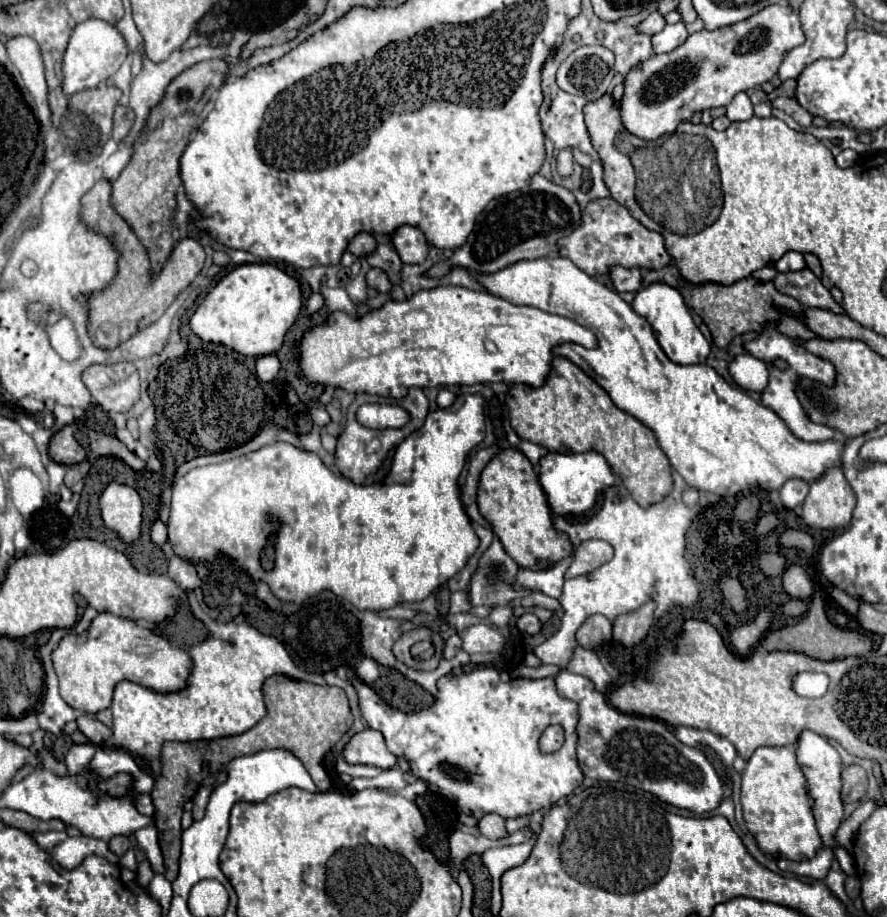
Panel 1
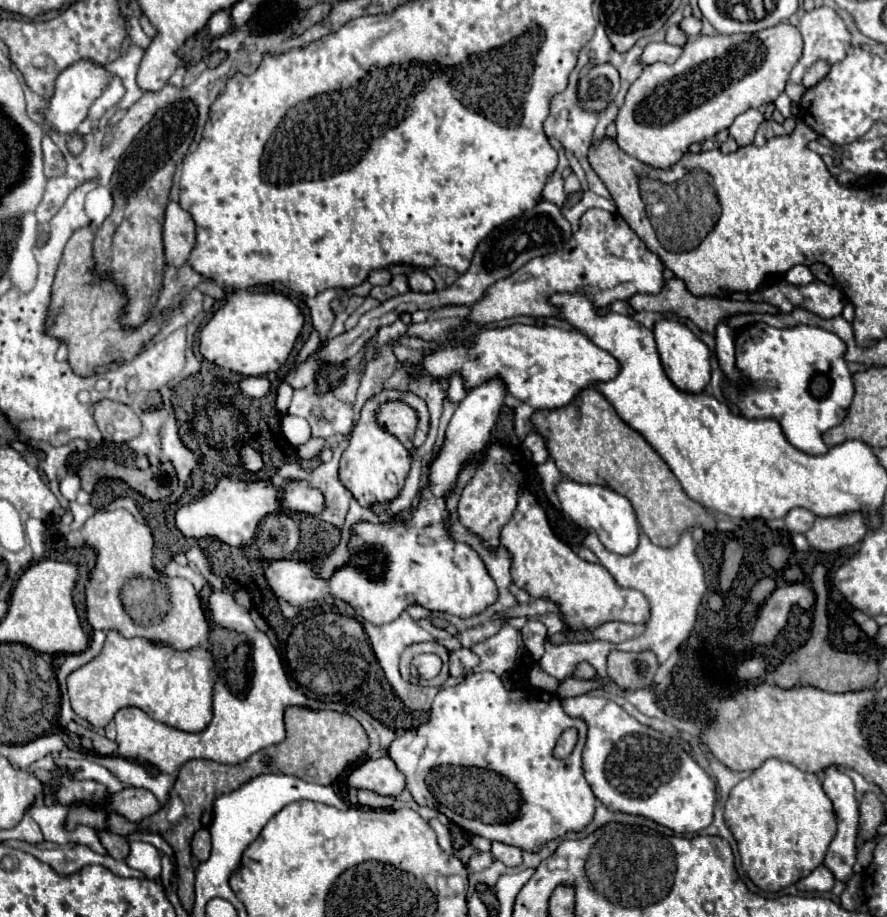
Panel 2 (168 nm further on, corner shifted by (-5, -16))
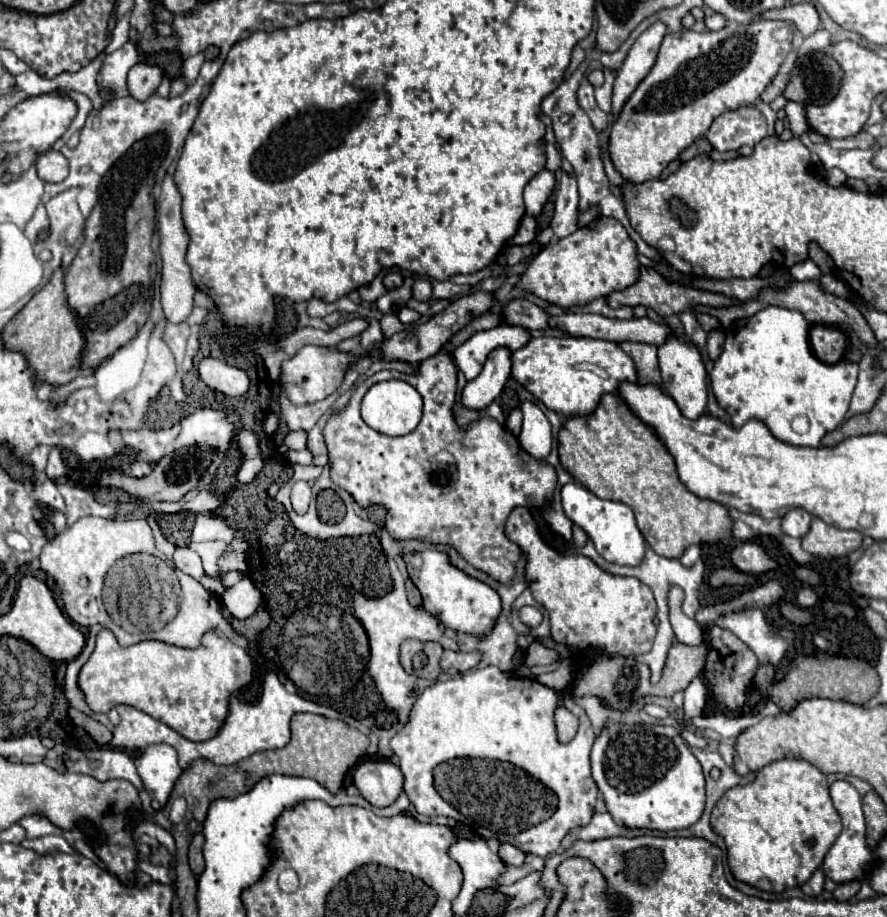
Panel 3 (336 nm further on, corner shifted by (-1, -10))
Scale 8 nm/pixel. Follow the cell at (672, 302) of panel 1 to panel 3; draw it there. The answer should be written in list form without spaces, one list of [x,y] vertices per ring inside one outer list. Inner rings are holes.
[[[668,336],[664,344],[658,346],[658,362],[662,370],[662,382],[664,390],[674,398],[678,408],[688,418],[698,418],[706,412],[706,398],[708,398],[708,384],[706,384],[706,368],[702,362],[702,356],[698,352],[698,346],[694,342],[680,340],[678,336]]]

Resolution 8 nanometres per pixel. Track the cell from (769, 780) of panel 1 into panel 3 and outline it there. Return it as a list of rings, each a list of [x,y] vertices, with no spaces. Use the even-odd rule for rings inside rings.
[[[776,760],[760,768],[750,784],[736,784],[718,800],[712,810],[712,828],[724,836],[728,864],[736,880],[768,892],[802,886],[822,864],[824,854],[842,830],[840,816],[832,806],[826,776],[804,760]]]

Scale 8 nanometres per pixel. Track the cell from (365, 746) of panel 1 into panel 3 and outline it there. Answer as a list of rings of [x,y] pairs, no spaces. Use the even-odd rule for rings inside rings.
[[[382,758],[382,760],[364,760],[354,768],[352,776],[360,794],[372,806],[390,806],[402,792],[402,770]]]

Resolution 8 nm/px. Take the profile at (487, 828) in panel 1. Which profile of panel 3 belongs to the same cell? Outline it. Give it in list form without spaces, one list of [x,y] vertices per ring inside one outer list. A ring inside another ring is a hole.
[[[508,842],[500,844],[498,856],[502,858],[502,862],[512,864],[512,866],[522,866],[522,862],[524,862],[524,858],[526,858],[524,852],[520,852],[516,846],[512,846],[512,844],[508,844]]]

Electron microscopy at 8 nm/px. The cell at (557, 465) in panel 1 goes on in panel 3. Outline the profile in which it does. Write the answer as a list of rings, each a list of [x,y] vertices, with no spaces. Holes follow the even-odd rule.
[[[578,482],[564,484],[560,490],[560,498],[562,498],[566,516],[574,524],[584,528],[584,532],[592,538],[592,542],[602,558],[606,558],[608,562],[626,564],[626,566],[636,566],[640,562],[640,558],[644,556],[644,550],[646,550],[646,542],[644,542],[642,532],[636,526],[634,512],[630,506],[626,506],[624,502],[616,502],[616,500],[602,500]]]

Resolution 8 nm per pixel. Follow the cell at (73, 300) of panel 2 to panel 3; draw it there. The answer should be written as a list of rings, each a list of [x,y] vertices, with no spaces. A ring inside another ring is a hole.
[[[58,266],[46,286],[16,314],[16,318],[4,328],[4,344],[12,350],[20,350],[28,356],[30,366],[36,370],[42,382],[62,386],[80,376],[82,356],[86,354],[88,340],[78,326],[78,314],[68,306],[64,292],[64,268]]]

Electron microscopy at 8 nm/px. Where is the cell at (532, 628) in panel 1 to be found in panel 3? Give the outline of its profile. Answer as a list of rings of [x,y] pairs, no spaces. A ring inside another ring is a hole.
[[[524,606],[524,608],[520,610],[520,620],[522,620],[526,626],[536,628],[536,626],[542,622],[542,612],[536,610],[536,608],[532,608],[532,606]]]

